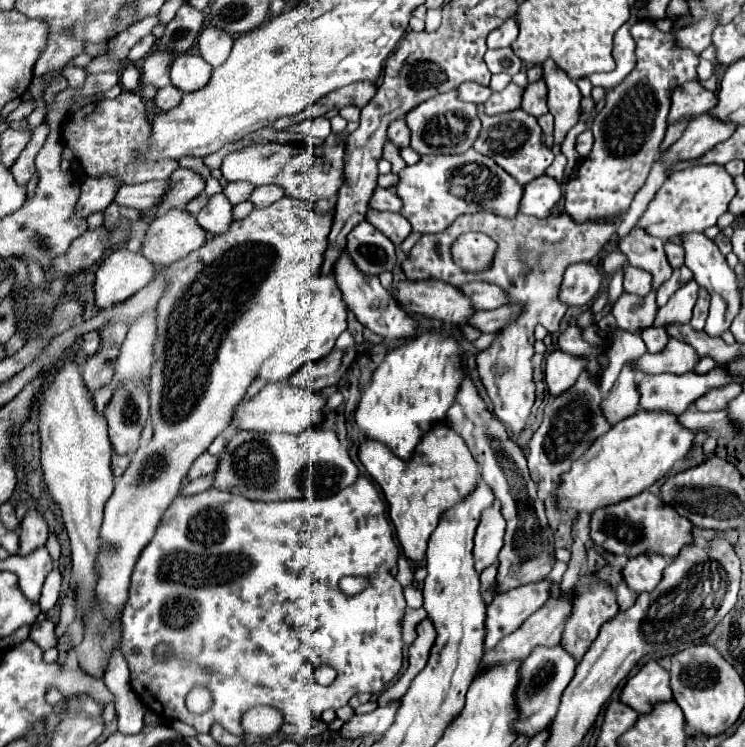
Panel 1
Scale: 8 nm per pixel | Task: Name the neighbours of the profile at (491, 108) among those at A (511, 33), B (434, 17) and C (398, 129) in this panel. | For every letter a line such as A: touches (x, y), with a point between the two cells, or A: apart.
A: apart
B: apart
C: apart

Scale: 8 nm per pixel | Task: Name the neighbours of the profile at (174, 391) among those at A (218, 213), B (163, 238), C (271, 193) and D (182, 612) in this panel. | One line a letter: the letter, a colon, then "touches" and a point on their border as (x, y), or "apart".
A: touches (225, 230)
B: touches (187, 253)
C: touches (270, 204)
D: touches (133, 571)

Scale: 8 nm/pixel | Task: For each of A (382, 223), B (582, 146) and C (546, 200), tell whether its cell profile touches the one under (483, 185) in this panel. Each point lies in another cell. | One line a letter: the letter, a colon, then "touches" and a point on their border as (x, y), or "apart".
A: touches (406, 219)
B: apart
C: touches (520, 198)

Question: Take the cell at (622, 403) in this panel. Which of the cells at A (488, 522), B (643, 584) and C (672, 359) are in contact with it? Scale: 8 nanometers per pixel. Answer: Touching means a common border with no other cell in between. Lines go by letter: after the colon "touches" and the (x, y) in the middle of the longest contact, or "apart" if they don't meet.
A: apart
B: apart
C: touches (634, 368)

